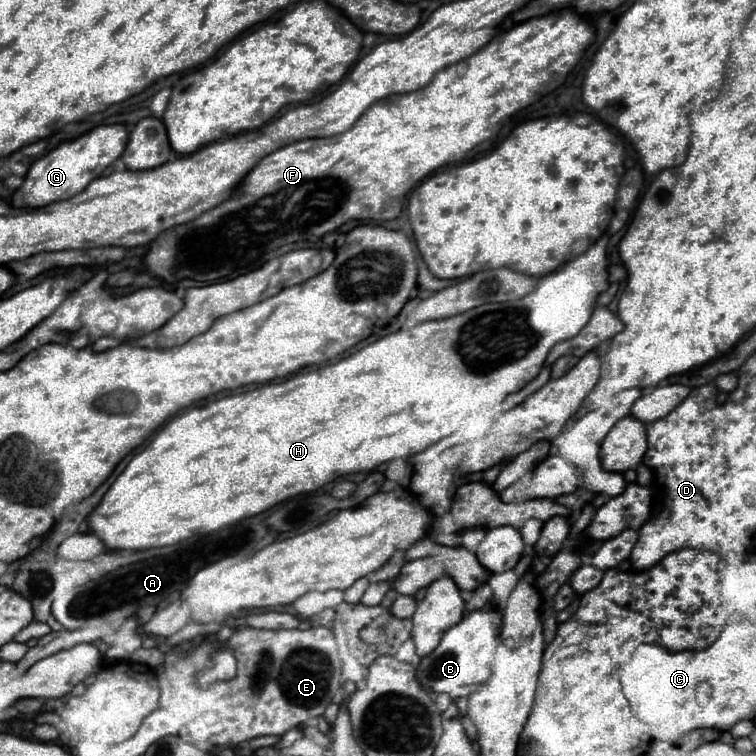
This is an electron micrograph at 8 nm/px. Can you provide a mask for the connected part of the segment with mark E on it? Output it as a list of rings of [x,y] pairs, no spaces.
[[[244,627],[226,645],[238,659],[236,679],[214,683],[208,689],[196,687],[196,673],[212,665],[210,653],[214,647],[208,641],[184,657],[178,653],[165,654],[158,709],[166,709],[178,723],[176,736],[194,745],[234,747],[260,735],[284,735],[324,715],[324,709],[342,685],[336,639],[326,627],[310,627],[306,631]]]

